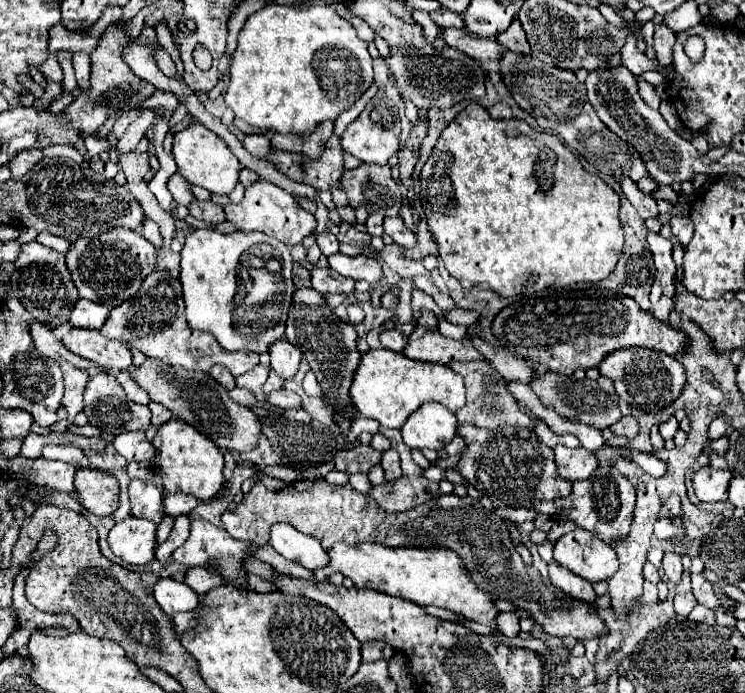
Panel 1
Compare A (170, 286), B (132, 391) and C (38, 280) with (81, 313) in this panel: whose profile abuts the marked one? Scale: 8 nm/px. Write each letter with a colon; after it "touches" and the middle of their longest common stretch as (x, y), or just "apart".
A: touches (107, 320)
B: apart
C: touches (72, 309)

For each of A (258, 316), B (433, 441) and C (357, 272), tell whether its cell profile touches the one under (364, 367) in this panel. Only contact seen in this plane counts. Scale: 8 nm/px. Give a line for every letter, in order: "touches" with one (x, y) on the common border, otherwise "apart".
A: apart
B: touches (427, 402)
C: apart

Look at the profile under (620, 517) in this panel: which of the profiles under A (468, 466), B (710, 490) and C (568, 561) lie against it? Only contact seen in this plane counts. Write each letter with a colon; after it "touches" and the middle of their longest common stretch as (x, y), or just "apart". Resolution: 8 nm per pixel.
A: touches (555, 498)
B: apart
C: touches (594, 534)

